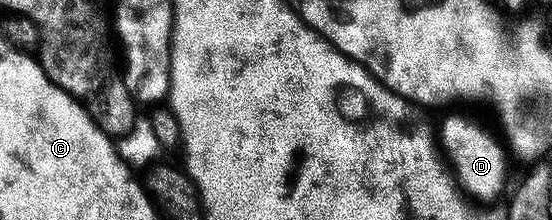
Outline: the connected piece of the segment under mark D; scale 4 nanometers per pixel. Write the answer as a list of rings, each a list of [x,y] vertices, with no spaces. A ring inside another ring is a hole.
[[[451,114],[444,120],[440,130],[438,127],[437,138],[458,189],[468,199],[476,198],[479,202],[491,202],[502,192],[503,185],[507,182],[508,151],[505,146],[503,151],[502,144],[481,123],[474,122],[463,114]]]

